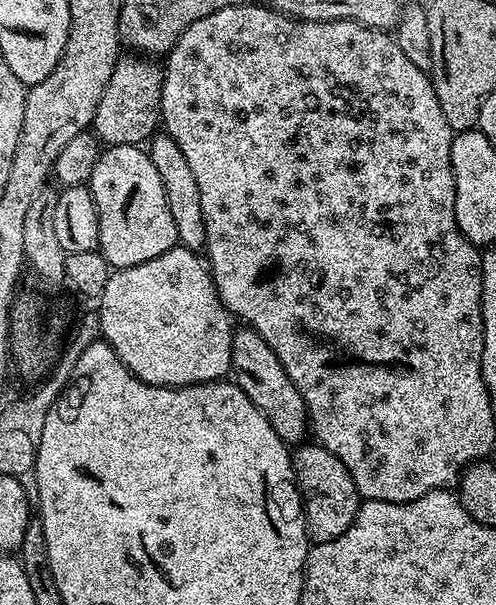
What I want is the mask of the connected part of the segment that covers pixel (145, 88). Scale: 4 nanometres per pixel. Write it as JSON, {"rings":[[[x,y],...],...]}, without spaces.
{"rings":[[[124,55],[116,62],[114,71],[110,75],[110,83],[106,83],[106,91],[102,91],[102,99],[98,103],[91,123],[97,138],[105,146],[143,146],[157,132],[161,124],[160,104],[164,70],[152,61],[155,60],[144,55]]]}

